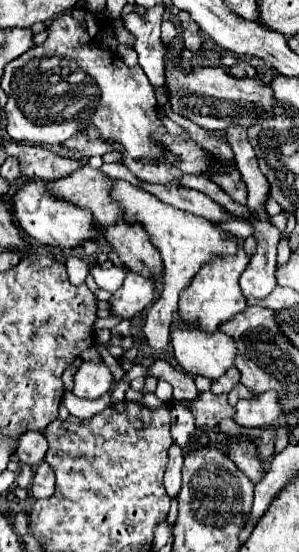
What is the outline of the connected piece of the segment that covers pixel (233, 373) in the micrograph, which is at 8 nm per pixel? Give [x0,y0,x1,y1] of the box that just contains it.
[211,366,239,394]

